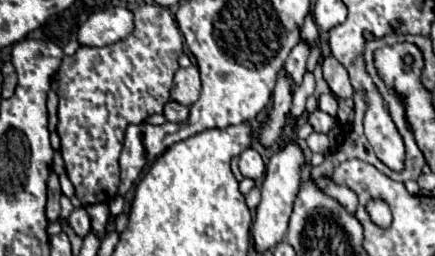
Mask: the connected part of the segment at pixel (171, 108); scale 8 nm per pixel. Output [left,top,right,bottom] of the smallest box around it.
[164,101,188,121]

